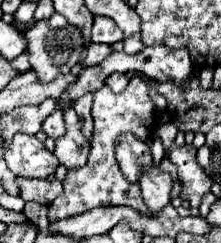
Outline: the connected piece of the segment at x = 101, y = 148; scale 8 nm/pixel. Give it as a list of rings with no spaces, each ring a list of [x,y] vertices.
[[[139,73],[129,81],[127,89],[119,95],[115,95],[107,85],[101,87],[99,91],[95,91],[95,97],[93,97],[95,129],[93,129],[93,137],[91,137],[89,161],[85,163],[85,167],[73,169],[67,173],[67,177],[63,181],[63,193],[49,203],[49,213],[47,213],[49,223],[63,221],[67,217],[79,215],[93,207],[107,207],[107,205],[127,205],[127,207],[137,209],[139,213],[149,213],[149,209],[145,209],[139,183],[131,183],[123,177],[123,173],[117,165],[117,159],[115,159],[115,147],[117,147],[117,137],[121,137],[125,133],[133,133],[141,141],[147,141],[149,131],[151,133],[155,131],[157,109],[149,97],[149,89],[157,91],[157,85],[159,85],[157,81]]]

